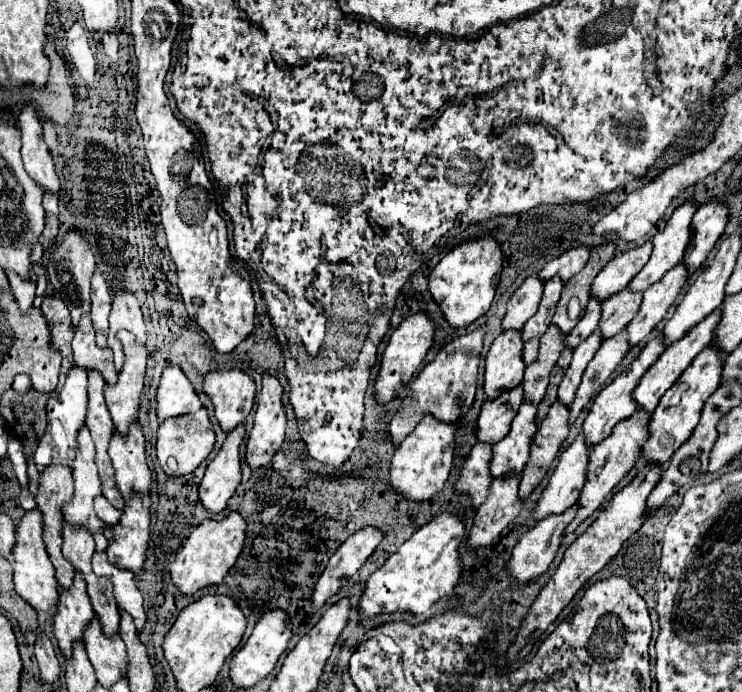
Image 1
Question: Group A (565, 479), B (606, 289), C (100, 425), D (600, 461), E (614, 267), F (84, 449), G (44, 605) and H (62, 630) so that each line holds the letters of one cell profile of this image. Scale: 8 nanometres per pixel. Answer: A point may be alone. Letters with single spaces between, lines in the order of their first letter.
A
B E
C
D
F
G
H

